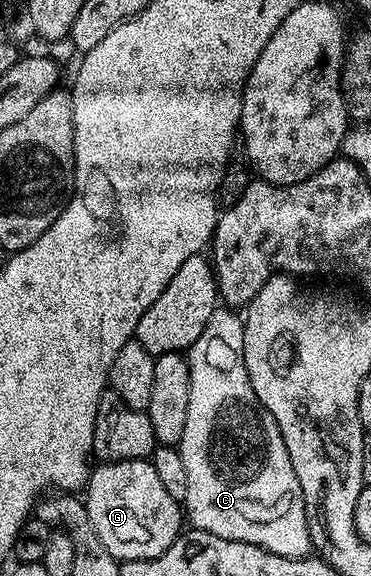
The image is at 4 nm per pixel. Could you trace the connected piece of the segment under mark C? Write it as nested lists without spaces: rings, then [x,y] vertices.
[[[225,307],[217,308],[211,319],[207,319],[203,335],[199,335],[187,353],[191,371],[191,403],[187,403],[187,427],[183,427],[183,439],[179,446],[183,468],[187,470],[183,513],[192,528],[219,535],[219,539],[251,543],[284,557],[307,557],[313,544],[307,527],[305,496],[291,467],[283,435],[273,416],[259,403],[249,382],[243,359],[245,322],[233,313],[236,312]]]

